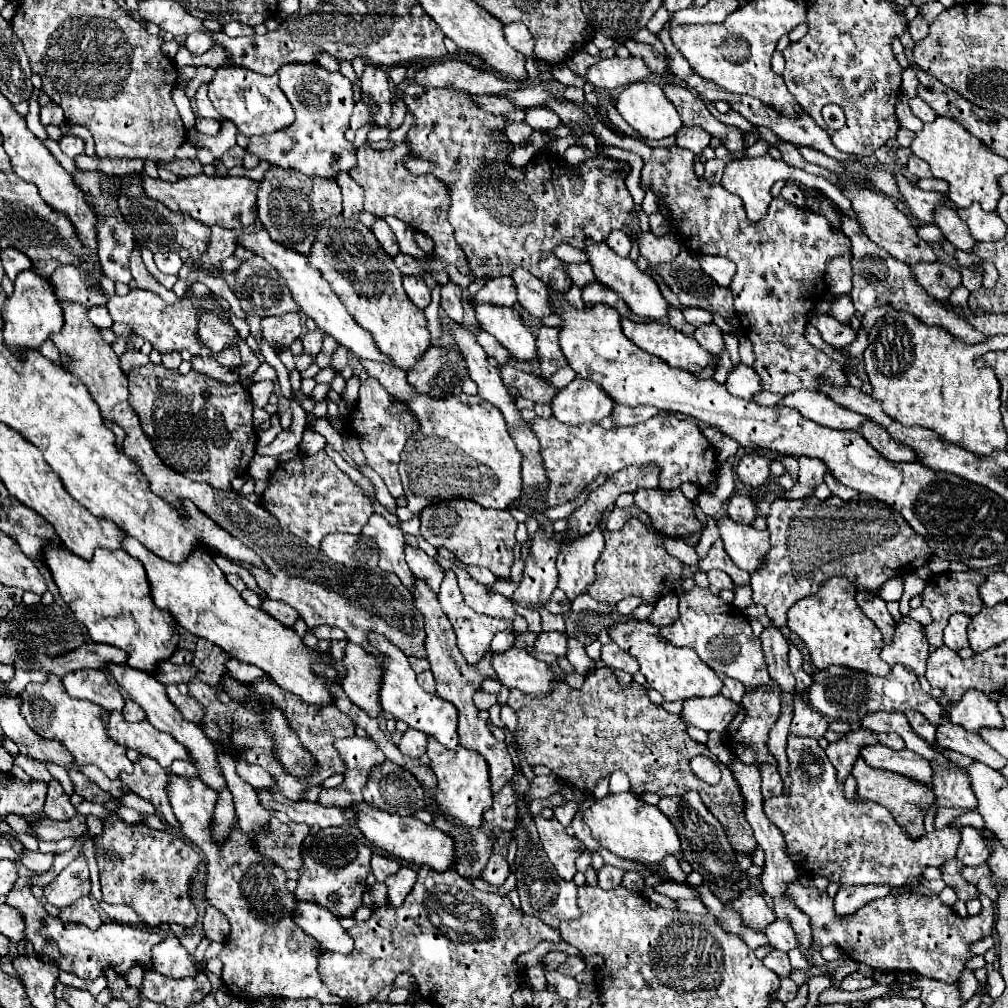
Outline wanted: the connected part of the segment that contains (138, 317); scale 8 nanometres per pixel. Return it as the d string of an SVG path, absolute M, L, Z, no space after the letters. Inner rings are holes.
M131 290L129 294L125 296L111 296L109 302L107 302L107 310L113 318L113 322L123 322L123 324L129 324L139 336L147 338L161 354L163 352L173 352L173 350L189 350L193 356L211 356L215 358L221 366L225 368L237 368L239 366L239 350L235 350L235 346L229 346L225 348L223 352L211 352L209 348L205 348L201 342L199 342L199 336L195 334L195 328L197 328L197 308L205 308L205 310L215 310L221 314L223 320L229 320L227 314L223 314L223 310L213 302L213 300L199 300L199 298L193 298L189 294L189 290L185 292L183 300L169 306L165 304L157 294L153 292L147 292L147 290Z

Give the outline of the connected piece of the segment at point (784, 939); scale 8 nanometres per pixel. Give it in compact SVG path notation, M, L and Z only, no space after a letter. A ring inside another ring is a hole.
M777 918L773 924L769 924L765 928L765 936L771 942L771 946L781 952L789 952L789 950L797 948L795 932L791 932L791 924L787 924L787 920Z

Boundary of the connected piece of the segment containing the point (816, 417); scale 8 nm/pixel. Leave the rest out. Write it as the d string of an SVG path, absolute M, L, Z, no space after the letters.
M799 390L785 394L779 400L779 406L789 406L799 410L799 414L807 420L813 420L817 424L823 424L827 428L837 430L857 430L867 418L835 404L829 396L817 390Z

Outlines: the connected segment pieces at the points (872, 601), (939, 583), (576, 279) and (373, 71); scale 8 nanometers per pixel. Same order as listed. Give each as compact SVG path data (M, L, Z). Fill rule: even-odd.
M857 592L855 602L859 604L859 608L865 612L867 618L871 618L875 622L875 626L881 630L883 640L891 640L893 638L893 628L895 628L895 620L889 614L885 600L881 600L879 596L871 594L871 592Z
M967 570L967 572L943 572L943 574L933 574L929 580L927 580L927 586L923 590L923 606L931 610L931 616L933 616L933 624L929 624L925 628L925 634L927 634L927 640L929 644L935 644L935 646L943 646L943 628L949 620L951 614L955 612L963 612L963 614L971 614L975 616L977 612L981 612L983 608L983 602L979 598L979 584L985 580L985 574L977 572L977 570Z
M569 264L567 266L567 272L569 272L569 278L575 286L583 288L587 286L587 282L593 282L595 280L595 274L593 274L593 268L591 264Z
M365 64L365 72L361 76L363 92L371 94L373 102L377 104L379 112L375 116L379 126L385 126L391 118L391 92L389 92L389 76L383 68L371 68L371 64Z

